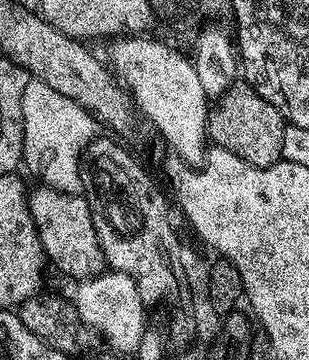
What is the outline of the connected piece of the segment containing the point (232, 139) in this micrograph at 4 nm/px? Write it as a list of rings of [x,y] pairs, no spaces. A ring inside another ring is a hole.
[[[238,81],[230,85],[210,106],[207,135],[216,146],[235,153],[243,161],[256,167],[270,167],[282,162],[285,151],[285,130],[287,124],[271,105],[247,81]]]

